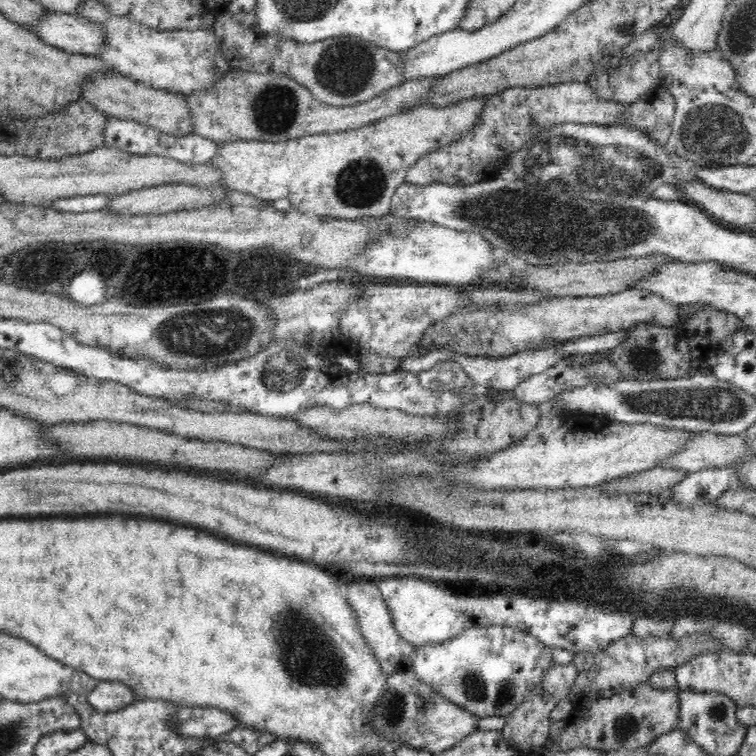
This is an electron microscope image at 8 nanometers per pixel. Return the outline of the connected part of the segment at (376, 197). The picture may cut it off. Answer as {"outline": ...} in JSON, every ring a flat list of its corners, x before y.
{"outline":[[488,96,469,98,454,104,437,107,420,105,412,110,387,116,362,128,337,133,317,134,290,139,286,142,242,141,218,142,218,154,208,163,218,165,222,183,232,191,250,194,262,200,289,198,293,210,316,216,353,221,364,217,382,218,391,212,396,189,405,182,410,166,418,158,458,140,474,130]]}

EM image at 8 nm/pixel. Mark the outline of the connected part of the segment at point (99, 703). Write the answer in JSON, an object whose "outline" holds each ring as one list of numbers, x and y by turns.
{"outline":[[98,681,87,699,92,708,103,713,122,710,135,701,133,692,125,684,108,681]]}

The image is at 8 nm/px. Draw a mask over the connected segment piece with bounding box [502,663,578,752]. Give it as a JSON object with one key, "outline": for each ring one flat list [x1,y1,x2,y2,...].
{"outline":[[574,663,554,664,546,670,546,674,542,674,540,684,528,692,526,700,512,714,504,716,506,717,506,724,502,728,502,735,511,747,516,747,525,752,531,750,540,752,543,749,547,743,549,728,552,723,550,722,550,714,563,698,568,697,568,692,574,686,576,676,578,676,578,669]]}

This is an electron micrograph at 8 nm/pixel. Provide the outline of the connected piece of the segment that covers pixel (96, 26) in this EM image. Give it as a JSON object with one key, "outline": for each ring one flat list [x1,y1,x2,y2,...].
{"outline":[[47,11,32,32,46,44,70,54,98,57,102,46,106,46,106,31,102,29,102,25,80,14]]}

